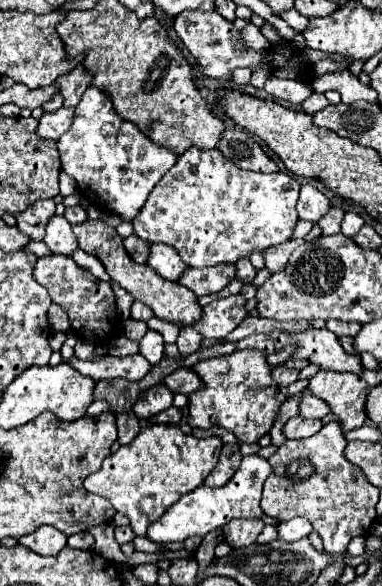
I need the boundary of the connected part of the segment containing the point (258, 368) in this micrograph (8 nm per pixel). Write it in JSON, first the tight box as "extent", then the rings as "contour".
{"extent":[188,350,286,444],"contour":[[[236,350],[228,356],[218,356],[210,360],[202,360],[192,366],[200,378],[204,380],[204,388],[194,392],[190,400],[190,416],[188,424],[192,428],[212,428],[222,426],[230,430],[240,444],[254,444],[264,434],[268,434],[280,404],[286,400],[284,394],[272,384],[270,364],[266,362],[266,354],[260,350]]]}

